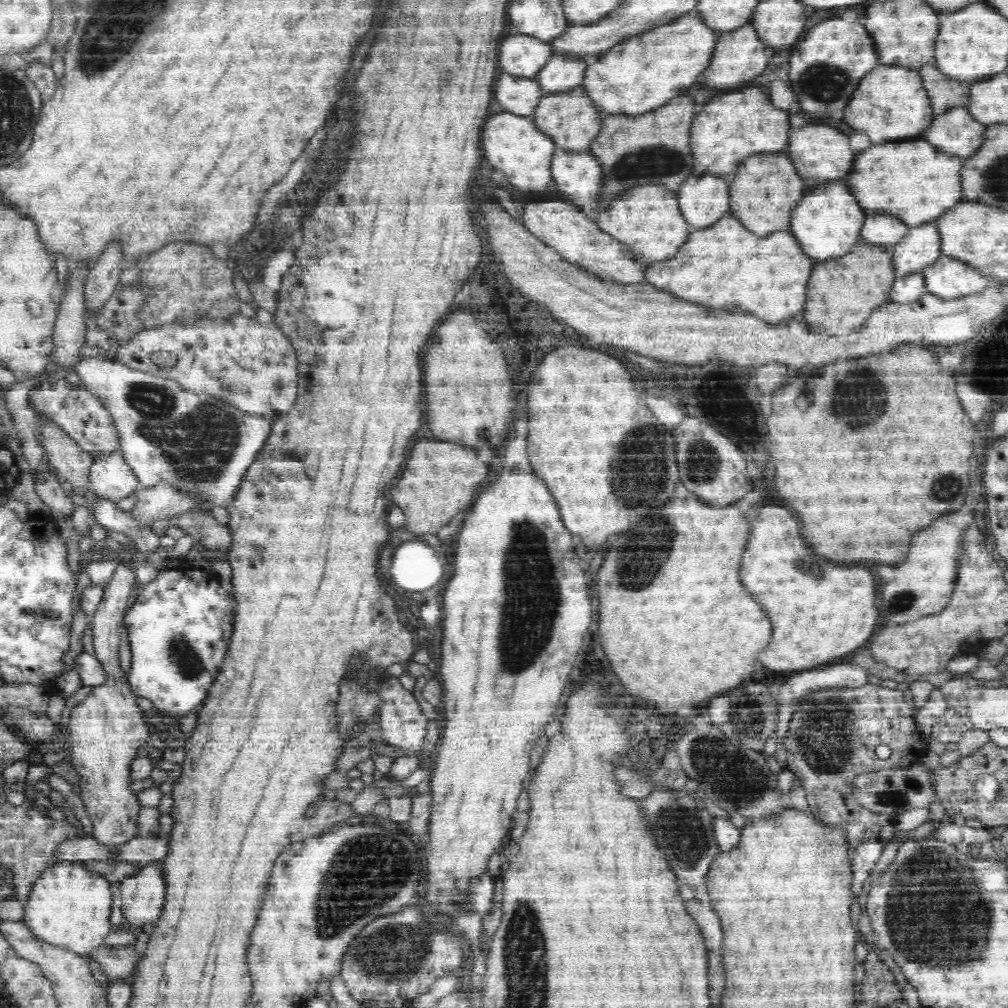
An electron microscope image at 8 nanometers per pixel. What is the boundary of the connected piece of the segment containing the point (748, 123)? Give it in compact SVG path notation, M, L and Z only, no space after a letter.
M752 86L740 92L712 98L694 118L690 140L694 152L694 174L726 176L746 157L758 152L782 152L790 136L790 115L774 108L762 87Z

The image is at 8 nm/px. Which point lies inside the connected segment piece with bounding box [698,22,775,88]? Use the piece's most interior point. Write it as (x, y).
(739, 55)

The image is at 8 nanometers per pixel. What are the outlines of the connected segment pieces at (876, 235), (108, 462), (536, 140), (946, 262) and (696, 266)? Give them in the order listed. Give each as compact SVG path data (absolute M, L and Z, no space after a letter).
M868 214L860 230L861 242L891 249L907 233L909 227L900 219L890 218L890 216L888 214Z
M119 450L93 457L89 482L98 497L112 502L118 502L142 488Z
M504 111L486 118L481 132L481 150L493 168L501 170L509 184L520 190L544 192L552 182L550 160L556 146L534 124L533 116L518 116Z
M940 255L932 266L921 271L928 293L950 300L982 292L992 286L992 280L974 267L946 255Z
M730 212L708 228L692 230L672 258L648 265L644 275L650 285L700 305L706 312L744 312L776 324L804 310L812 264L818 263L802 254L790 232L760 238L742 228Z

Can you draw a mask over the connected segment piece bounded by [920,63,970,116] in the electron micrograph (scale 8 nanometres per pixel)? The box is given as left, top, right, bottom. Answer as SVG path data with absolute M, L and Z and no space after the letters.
M932 63L920 68L920 76L922 76L924 88L930 96L934 116L956 107L968 107L969 82L954 82L954 79L943 76L936 66L932 66Z

